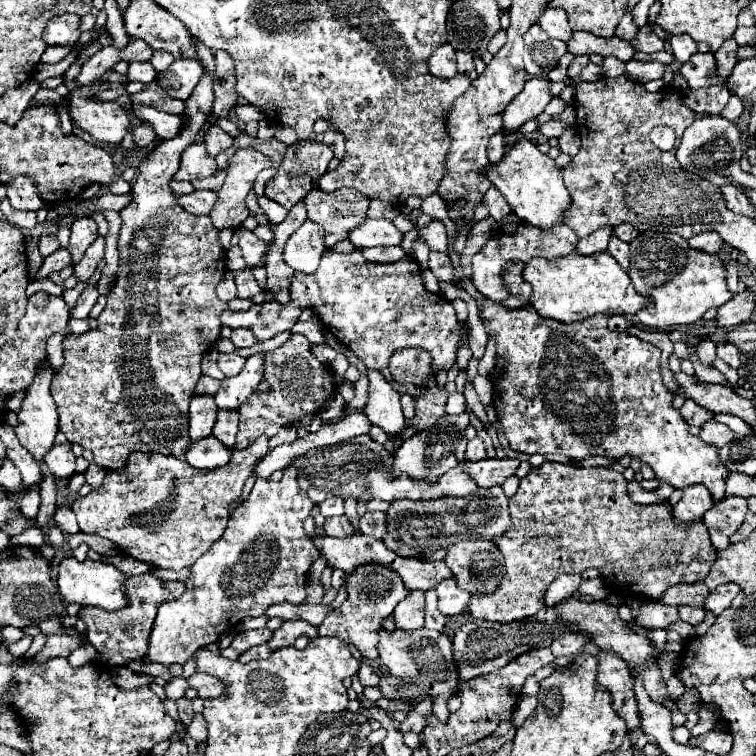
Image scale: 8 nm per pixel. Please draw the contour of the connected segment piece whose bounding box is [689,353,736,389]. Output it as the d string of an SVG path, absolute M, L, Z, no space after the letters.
M691 353L689 356L689 360L692 362L694 370L695 370L695 375L697 376L698 380L701 382L705 383L715 383L715 384L721 384L721 385L726 385L731 388L736 388L732 387L729 385L728 381L724 377L722 373L720 373L717 369L714 369L713 367L707 367L704 366L698 359L697 355L695 353Z

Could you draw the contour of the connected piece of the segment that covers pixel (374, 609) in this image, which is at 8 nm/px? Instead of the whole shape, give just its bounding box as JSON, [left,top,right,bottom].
[318,565,410,661]

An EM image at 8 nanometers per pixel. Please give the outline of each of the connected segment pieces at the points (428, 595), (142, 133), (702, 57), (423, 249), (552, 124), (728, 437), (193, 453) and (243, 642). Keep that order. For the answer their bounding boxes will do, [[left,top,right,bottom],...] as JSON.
[[424,591,446,631],[132,123,156,149],[680,53,722,89],[414,239,430,269],[538,121,566,137],[698,421,736,447],[186,437,232,469],[232,627,270,653]]

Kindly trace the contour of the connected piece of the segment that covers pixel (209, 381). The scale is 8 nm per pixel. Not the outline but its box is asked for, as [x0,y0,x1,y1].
[194,375,220,395]

